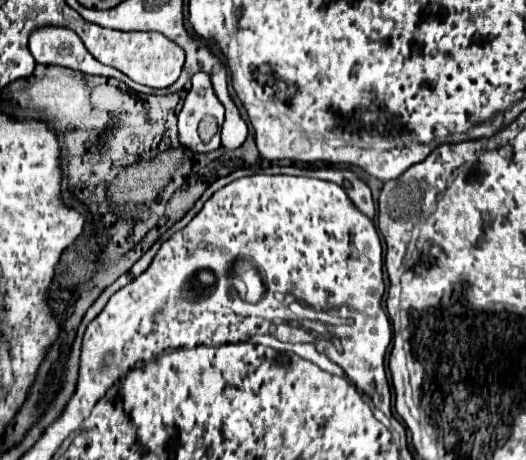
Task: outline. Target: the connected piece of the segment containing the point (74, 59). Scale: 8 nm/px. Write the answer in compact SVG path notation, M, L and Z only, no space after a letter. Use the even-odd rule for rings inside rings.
M44 25L34 29L34 33L30 35L30 53L34 55L36 63L62 65L90 75L96 75L98 69L106 67L90 55L82 39L68 27Z

